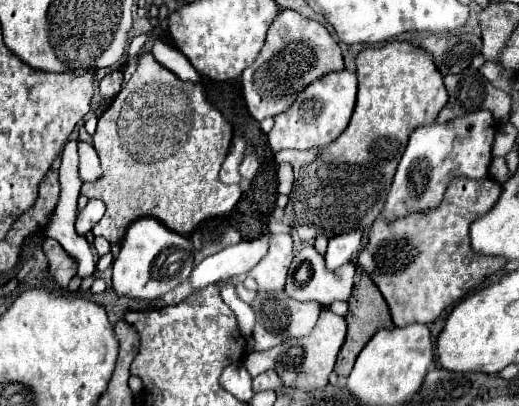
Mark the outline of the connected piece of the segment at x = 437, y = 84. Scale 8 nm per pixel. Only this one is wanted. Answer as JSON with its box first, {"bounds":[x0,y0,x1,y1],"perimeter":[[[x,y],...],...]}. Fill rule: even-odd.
{"bounds":[273,42,447,240],"perimeter":[[[409,42],[365,48],[357,56],[357,78],[359,94],[353,118],[335,142],[303,152],[273,152],[275,162],[289,162],[295,172],[283,222],[295,228],[301,240],[311,240],[319,234],[333,238],[351,230],[371,228],[383,210],[409,134],[419,126],[433,124],[447,104],[443,76],[433,66],[429,54]]]}

